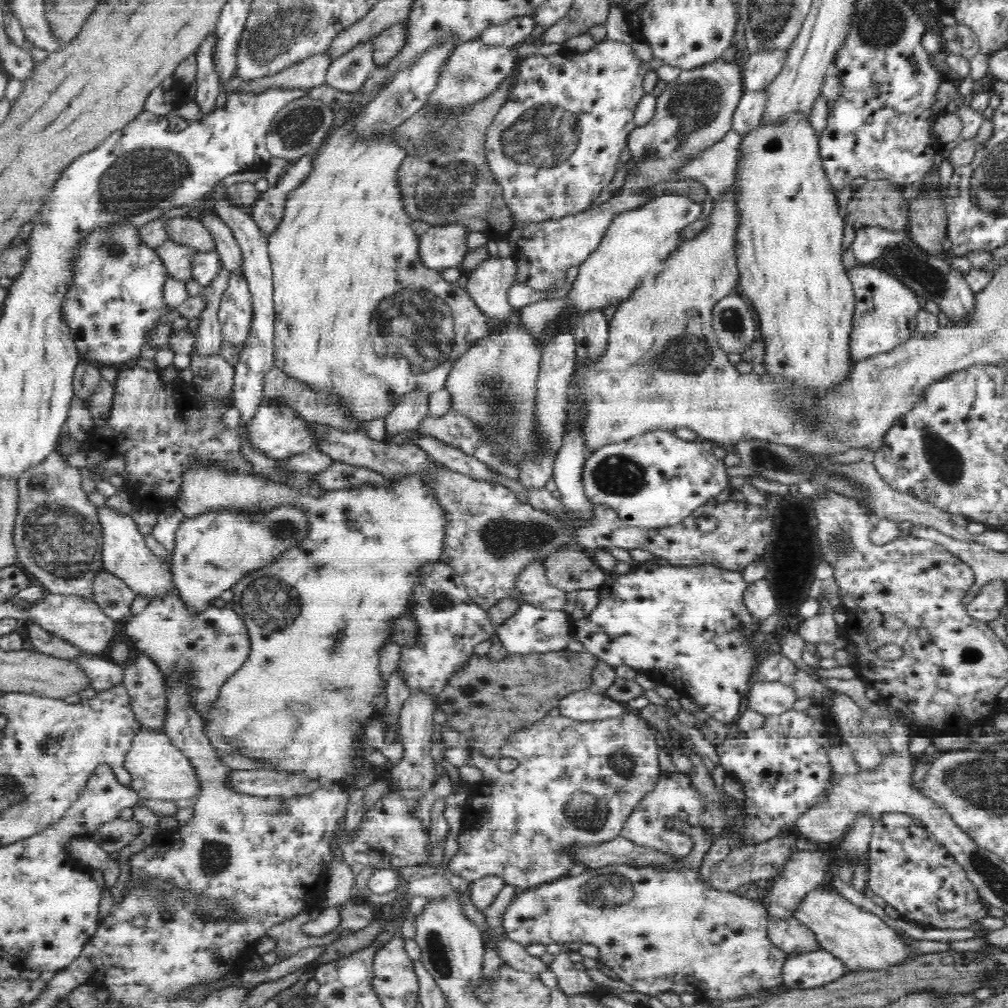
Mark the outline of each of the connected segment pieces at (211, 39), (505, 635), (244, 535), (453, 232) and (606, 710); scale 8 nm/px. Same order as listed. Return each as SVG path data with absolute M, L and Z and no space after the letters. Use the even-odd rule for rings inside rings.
M210 34L195 53L197 72L194 101L198 104L202 116L208 116L214 108L217 108L216 99L222 90L220 77L216 73L214 50L216 50L216 38L215 34Z
M522 602L514 616L508 618L503 625L495 627L495 640L502 643L509 655L541 655L561 651L566 649L568 642L572 640L573 622L571 616L563 611L538 608Z
M292 506L272 507L265 514L254 515L253 519L242 511L206 511L197 517L185 517L176 530L175 548L171 555L173 585L190 612L204 612L212 606L212 600L233 588L248 572L270 565L279 554L304 541L307 534L306 513ZM208 566L224 570L224 580L208 582Z
M456 222L432 225L419 236L418 252L425 267L438 271L459 267L468 252L466 236L471 230Z
M587 689L570 693L565 699L559 700L559 711L562 716L577 721L594 722L616 719L628 712L628 709L606 694L591 693Z

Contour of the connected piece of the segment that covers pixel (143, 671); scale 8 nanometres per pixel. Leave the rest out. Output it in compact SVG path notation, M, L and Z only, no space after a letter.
M138 653L138 658L128 668L124 667L122 683L129 694L133 713L140 726L150 728L152 731L164 731L165 718L168 715L168 700L163 674L158 670L158 666L148 656Z

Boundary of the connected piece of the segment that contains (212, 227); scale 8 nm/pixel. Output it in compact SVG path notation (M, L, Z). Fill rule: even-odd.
M213 213L199 217L202 225L210 231L210 236L214 239L215 250L220 255L223 267L228 269L231 274L240 273L242 270L242 251L240 245L232 234L232 229L219 217Z

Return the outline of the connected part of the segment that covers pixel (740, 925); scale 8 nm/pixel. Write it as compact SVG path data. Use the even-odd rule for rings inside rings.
M667 818L666 827L674 829L678 833L684 833L694 839L693 849L685 856L686 860L682 860L682 868L678 868L678 872L654 872L652 868L604 868L598 867L598 872L589 872L586 875L585 872L577 876L568 876L567 874L555 881L541 884L540 887L533 889L526 889L520 891L509 904L506 905L505 912L502 914L502 931L506 933L506 938L513 940L515 943L528 946L530 943L540 944L552 944L552 943L567 943L580 940L584 944L594 944L598 946L599 960L603 962L610 970L613 970L618 974L620 980L630 984L633 990L641 992L642 994L648 994L652 998L656 995L660 995L661 992L676 992L679 995L683 992L689 992L694 994L698 1002L708 1002L718 998L723 1002L734 1001L734 998L748 998L748 994L754 994L758 990L764 990L764 988L772 988L772 986L780 986L783 984L783 978L780 978L783 974L783 964L790 955L780 948L775 947L768 939L767 924L769 920L769 914L767 913L767 903L761 899L750 899L746 895L738 895L736 891L718 891L718 889L712 887L710 883L705 882L698 875L698 854L702 856L705 851L708 851L710 847L709 836L711 832L704 830L699 824L696 826L690 826L679 818Z

